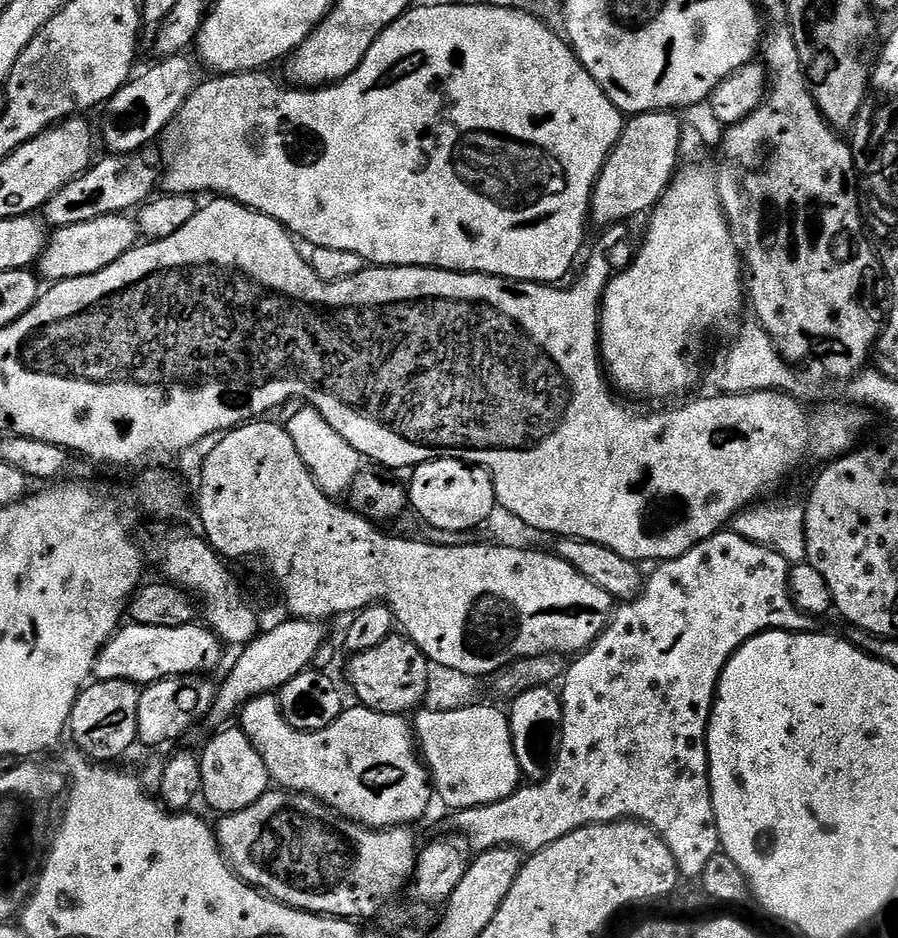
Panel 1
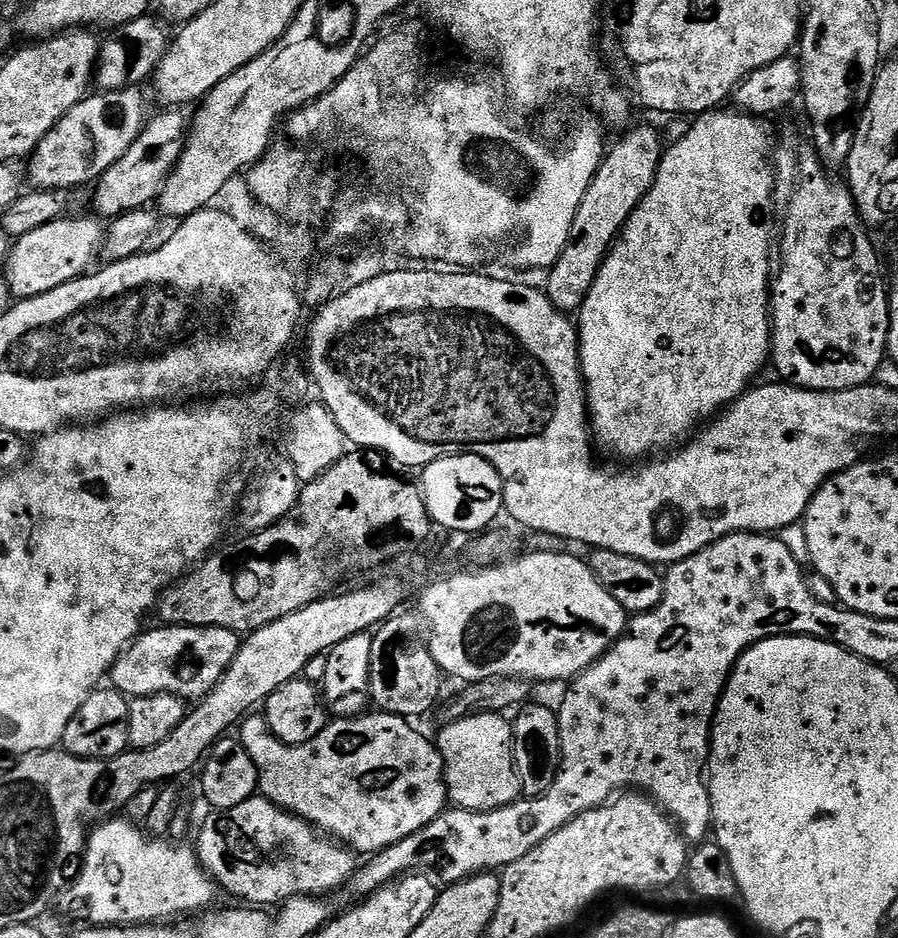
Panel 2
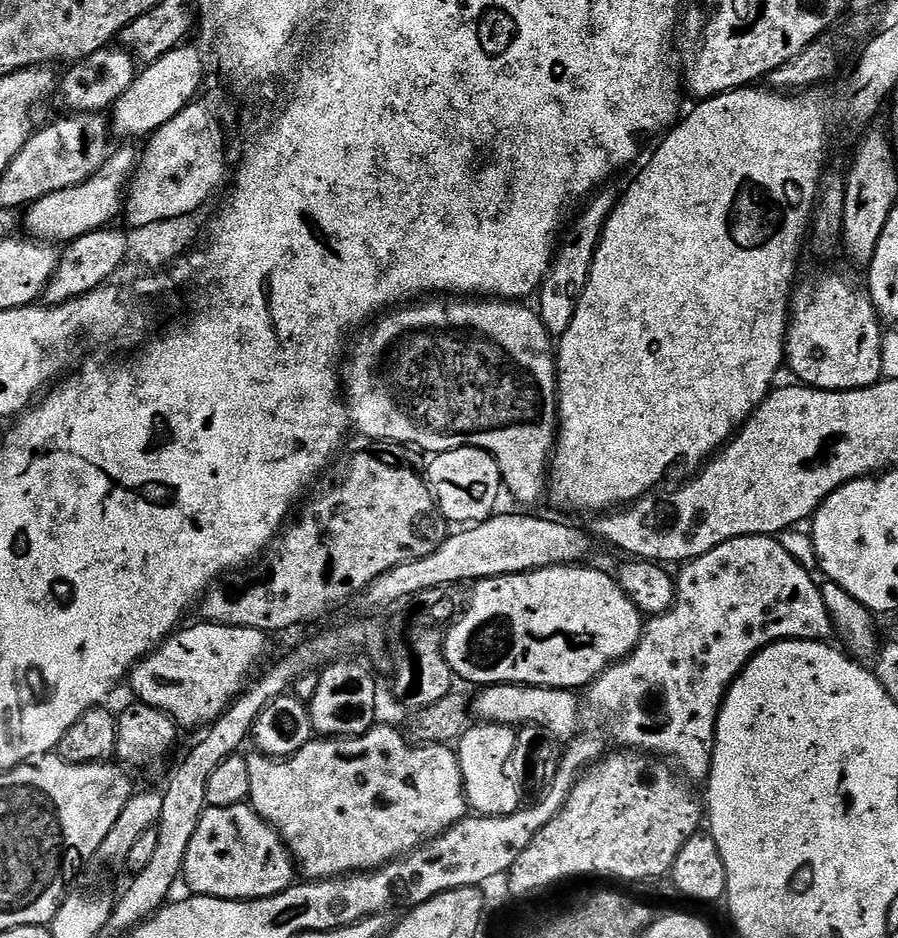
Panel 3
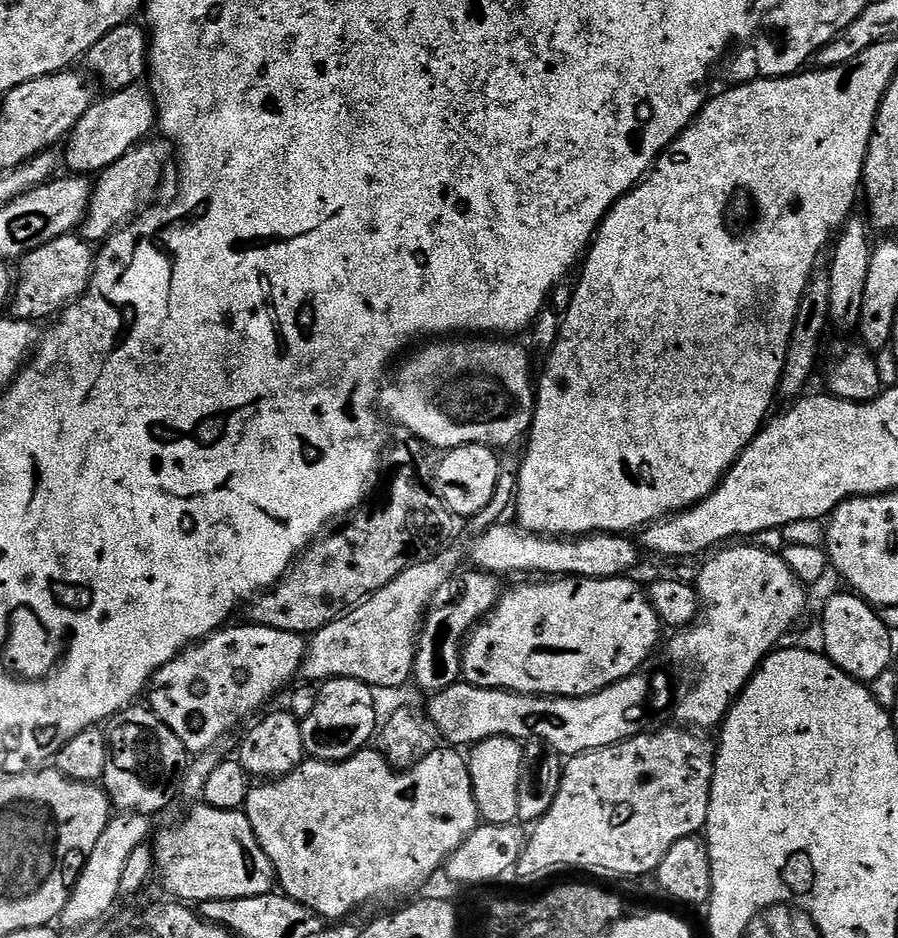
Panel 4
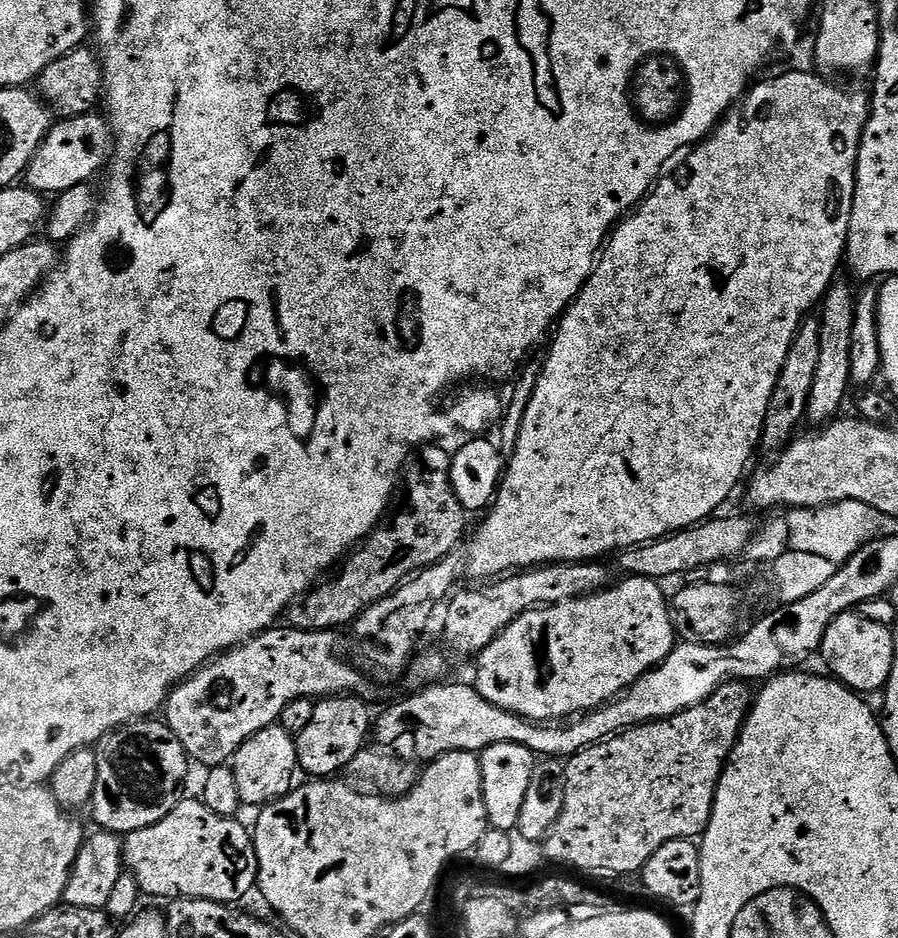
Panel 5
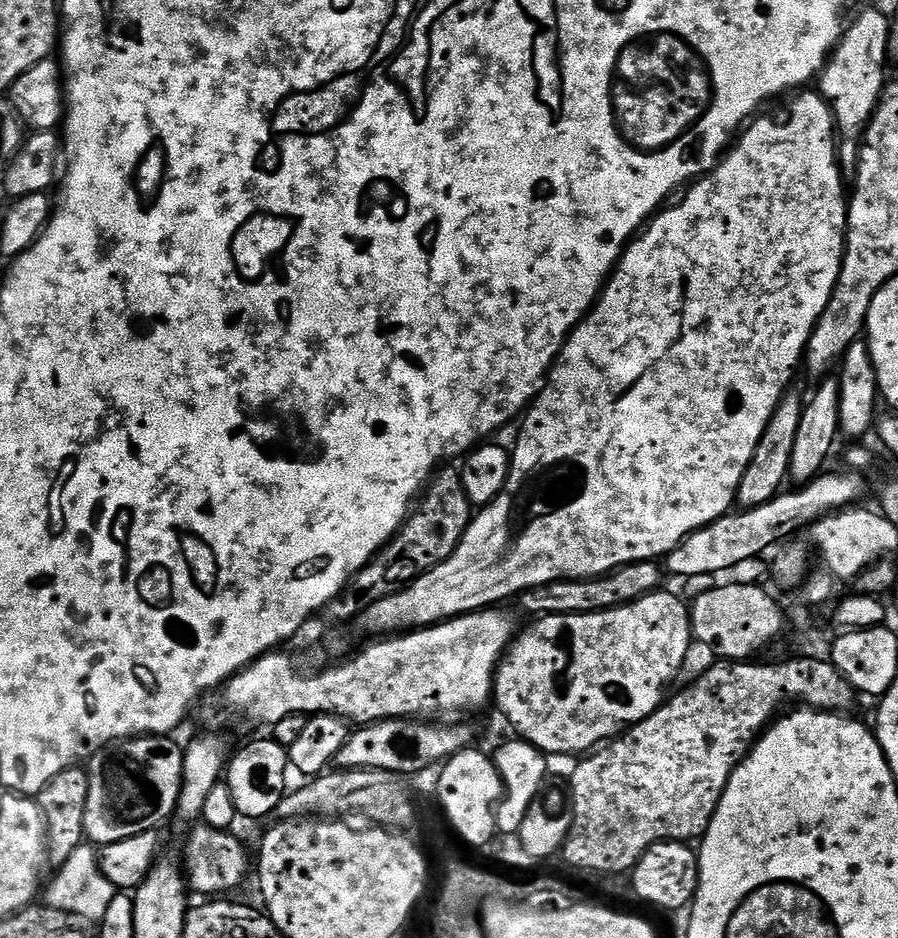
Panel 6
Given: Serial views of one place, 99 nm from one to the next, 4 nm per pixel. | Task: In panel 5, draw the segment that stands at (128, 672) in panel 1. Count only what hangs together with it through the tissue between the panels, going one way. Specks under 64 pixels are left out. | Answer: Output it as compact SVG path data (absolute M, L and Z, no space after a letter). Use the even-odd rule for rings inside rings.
M273 626L259 636L245 640L237 648L220 653L215 660L193 672L187 680L173 688L162 709L169 730L182 742L189 761L204 764L205 769L227 765L232 755L258 730L266 730L279 721L282 710L295 700L327 698L363 693L366 677L347 659L336 656L335 631L307 632L291 626Z

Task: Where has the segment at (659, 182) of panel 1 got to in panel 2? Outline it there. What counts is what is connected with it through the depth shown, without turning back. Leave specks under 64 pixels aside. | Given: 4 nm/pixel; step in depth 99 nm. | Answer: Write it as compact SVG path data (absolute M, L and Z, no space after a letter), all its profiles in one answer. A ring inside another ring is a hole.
M638 126L632 129L613 149L607 151L598 171L583 195L574 216L570 237L554 266L547 271L544 291L559 312L577 313L593 285L609 249L615 243L630 214L637 208L657 174L663 156L664 142L656 129Z

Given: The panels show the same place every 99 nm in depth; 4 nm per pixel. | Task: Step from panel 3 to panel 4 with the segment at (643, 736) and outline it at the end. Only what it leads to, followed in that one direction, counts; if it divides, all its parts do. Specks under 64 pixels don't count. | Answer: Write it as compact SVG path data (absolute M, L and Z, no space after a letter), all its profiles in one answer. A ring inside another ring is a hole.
M740 542L735 546L728 546L723 550L720 550L725 550L725 552L717 551L715 553L717 556L701 570L700 577L698 577L697 580L694 580L696 595L700 597L700 614L687 628L677 631L675 635L673 635L676 637L668 644L668 656L681 668L680 676L684 679L676 688L676 716L680 719L677 721L679 721L681 725L691 726L696 730L704 730L700 728L712 728L712 730L719 729L720 725L724 722L724 717L728 715L728 711L732 708L733 704L736 703L736 697L739 696L740 691L747 686L752 675L758 671L760 665L764 663L764 657L781 643L779 640L803 618L804 611L808 608L808 596L804 593L807 592L806 586L794 574L794 570L790 570L790 566L786 566L783 555L781 555L779 551L767 552L764 548L751 548L748 544L751 543Z

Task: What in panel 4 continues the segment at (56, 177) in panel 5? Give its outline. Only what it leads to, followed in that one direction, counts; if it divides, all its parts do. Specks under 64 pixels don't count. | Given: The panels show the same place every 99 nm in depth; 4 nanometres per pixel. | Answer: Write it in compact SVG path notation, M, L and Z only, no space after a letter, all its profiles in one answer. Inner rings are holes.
M142 86L124 88L120 92L113 92L97 99L95 104L82 114L78 126L67 137L66 145L70 148L69 166L76 174L99 174L104 169L118 162L129 150L135 148L149 135L151 128L158 124L158 114L155 103L147 89Z

